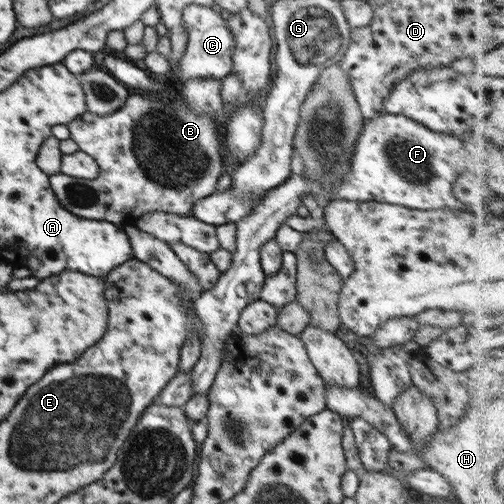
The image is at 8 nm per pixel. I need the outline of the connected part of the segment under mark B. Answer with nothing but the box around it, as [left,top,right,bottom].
[49,78,226,226]

